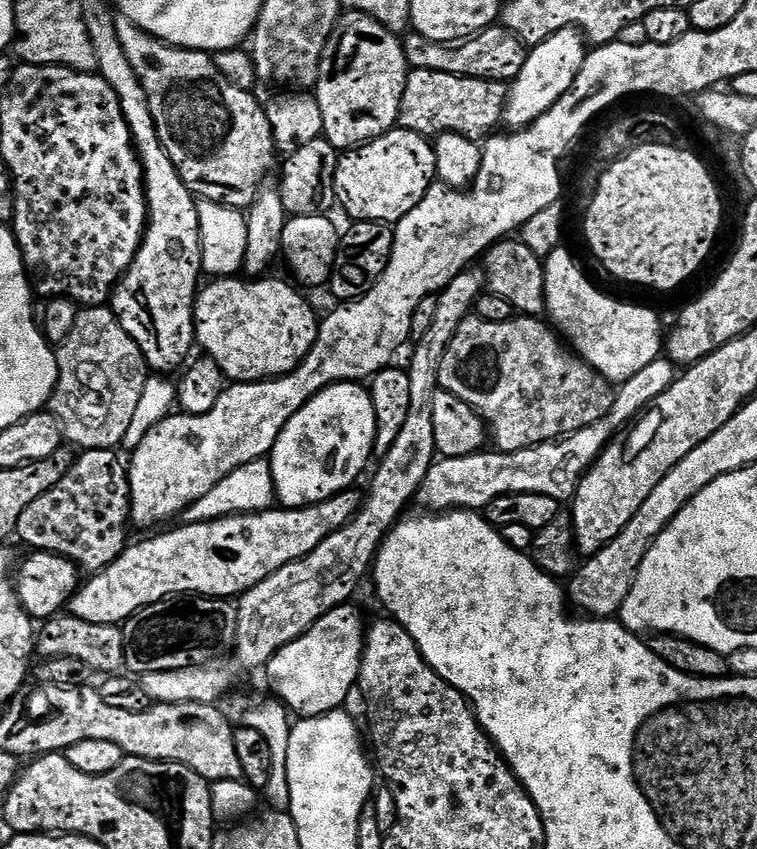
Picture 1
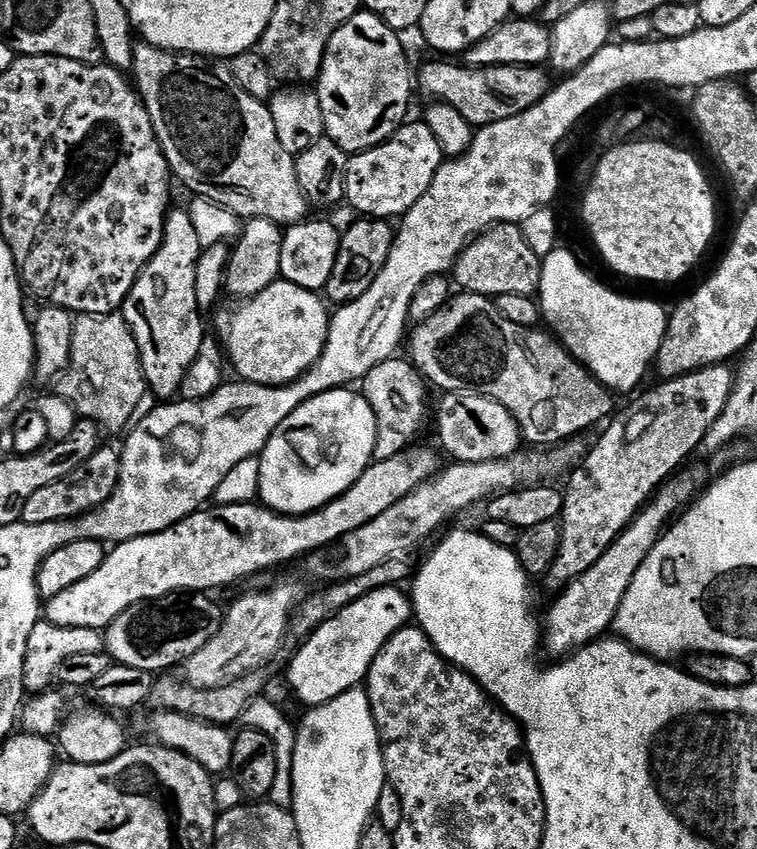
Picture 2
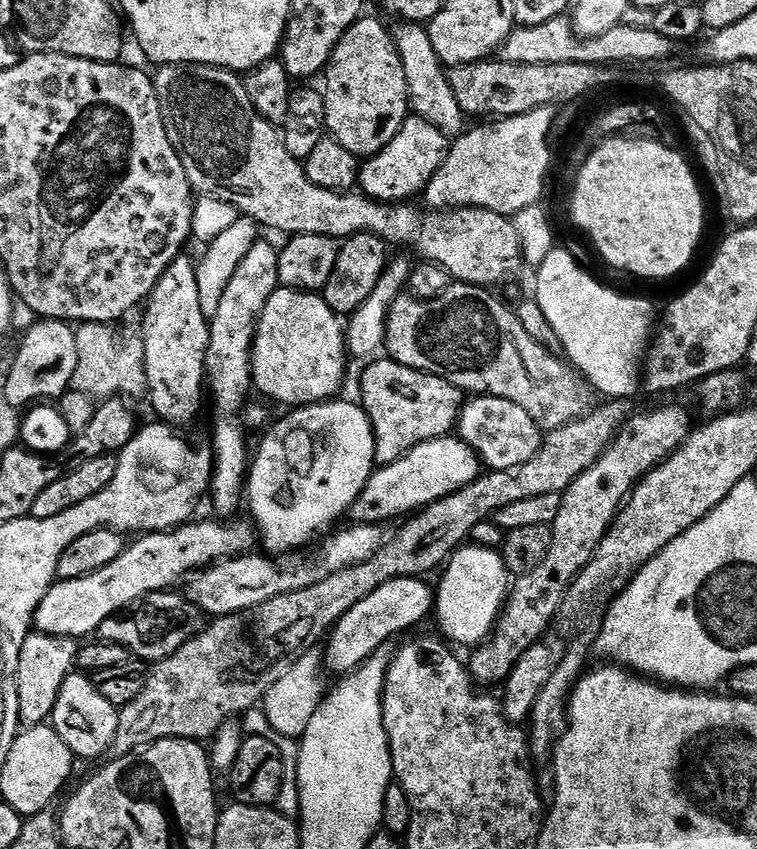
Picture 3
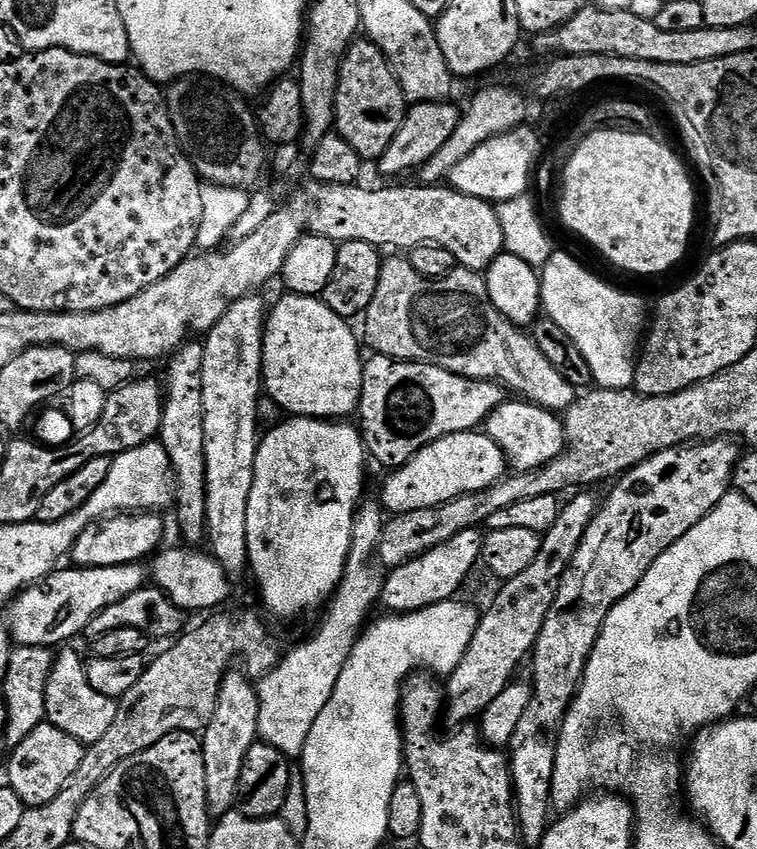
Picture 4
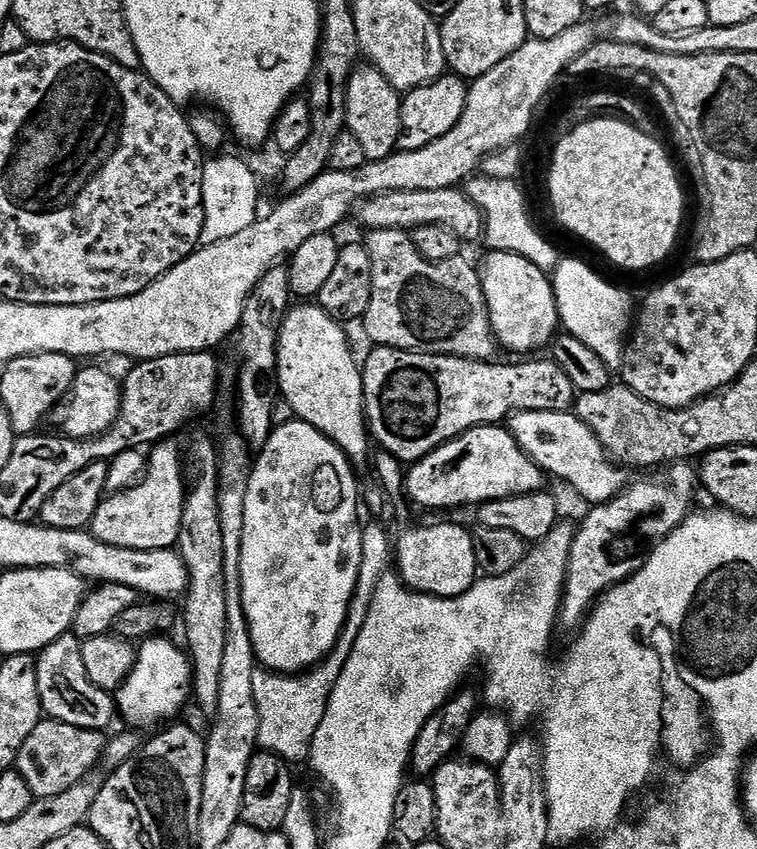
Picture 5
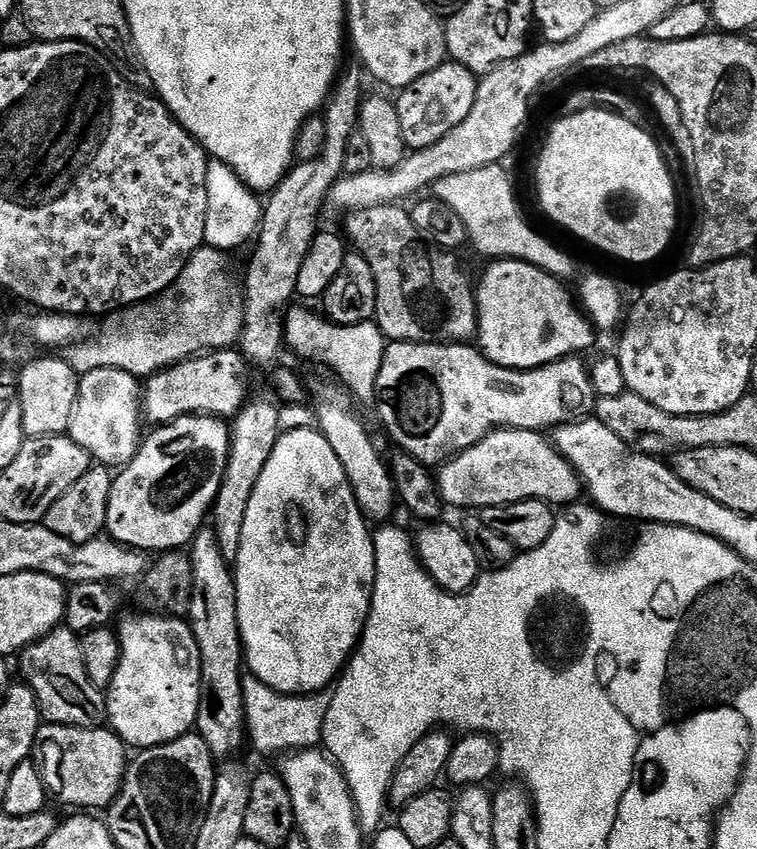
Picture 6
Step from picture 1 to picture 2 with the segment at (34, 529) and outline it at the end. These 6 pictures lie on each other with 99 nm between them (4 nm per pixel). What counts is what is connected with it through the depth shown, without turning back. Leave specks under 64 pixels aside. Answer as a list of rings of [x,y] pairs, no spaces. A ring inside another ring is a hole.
[[[102,446],[90,458],[90,462],[82,462],[74,474],[66,474],[58,482],[45,486],[43,490],[37,490],[26,502],[26,510],[22,517],[26,524],[45,524],[46,522],[58,522],[59,520],[74,520],[76,517],[93,512],[114,494],[114,490],[120,481],[120,452],[117,449]]]

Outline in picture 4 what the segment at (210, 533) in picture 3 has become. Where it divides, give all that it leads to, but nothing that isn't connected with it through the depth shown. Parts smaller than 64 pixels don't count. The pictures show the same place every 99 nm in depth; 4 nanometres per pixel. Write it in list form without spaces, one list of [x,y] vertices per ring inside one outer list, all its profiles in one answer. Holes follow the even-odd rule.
[[[139,563],[119,564],[109,568],[78,568],[68,566],[65,572],[53,571],[43,583],[31,585],[15,597],[10,606],[10,636],[17,645],[52,648],[67,645],[106,606],[134,594],[145,587],[146,572]],[[145,576],[145,580],[144,580]],[[68,640],[68,641],[67,641]]]

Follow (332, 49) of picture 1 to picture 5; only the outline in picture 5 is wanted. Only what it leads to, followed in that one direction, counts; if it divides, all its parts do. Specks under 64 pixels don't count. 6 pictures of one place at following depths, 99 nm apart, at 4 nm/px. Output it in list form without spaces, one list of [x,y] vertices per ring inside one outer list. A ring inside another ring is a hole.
[[[371,66],[357,67],[348,83],[348,101],[346,102],[346,114],[348,115],[347,131],[358,138],[368,161],[384,160],[397,151],[400,142],[400,127],[402,126],[402,114],[400,102],[402,96],[382,78],[382,74]]]

